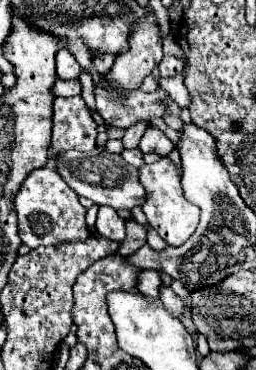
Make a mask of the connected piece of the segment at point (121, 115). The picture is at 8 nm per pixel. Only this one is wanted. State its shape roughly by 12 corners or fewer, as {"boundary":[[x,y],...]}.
{"boundary":[[95,88],[103,120],[129,128],[139,120],[181,114],[163,88],[125,98]]}

